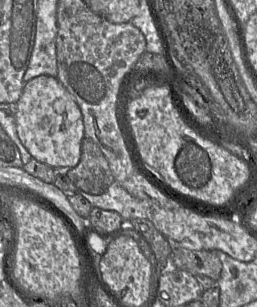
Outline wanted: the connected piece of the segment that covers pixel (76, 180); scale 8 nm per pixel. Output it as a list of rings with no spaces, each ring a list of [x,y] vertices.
[[[86,137],[81,143],[78,165],[69,169],[66,175],[78,190],[93,196],[105,193],[115,181],[106,158],[97,145]]]

